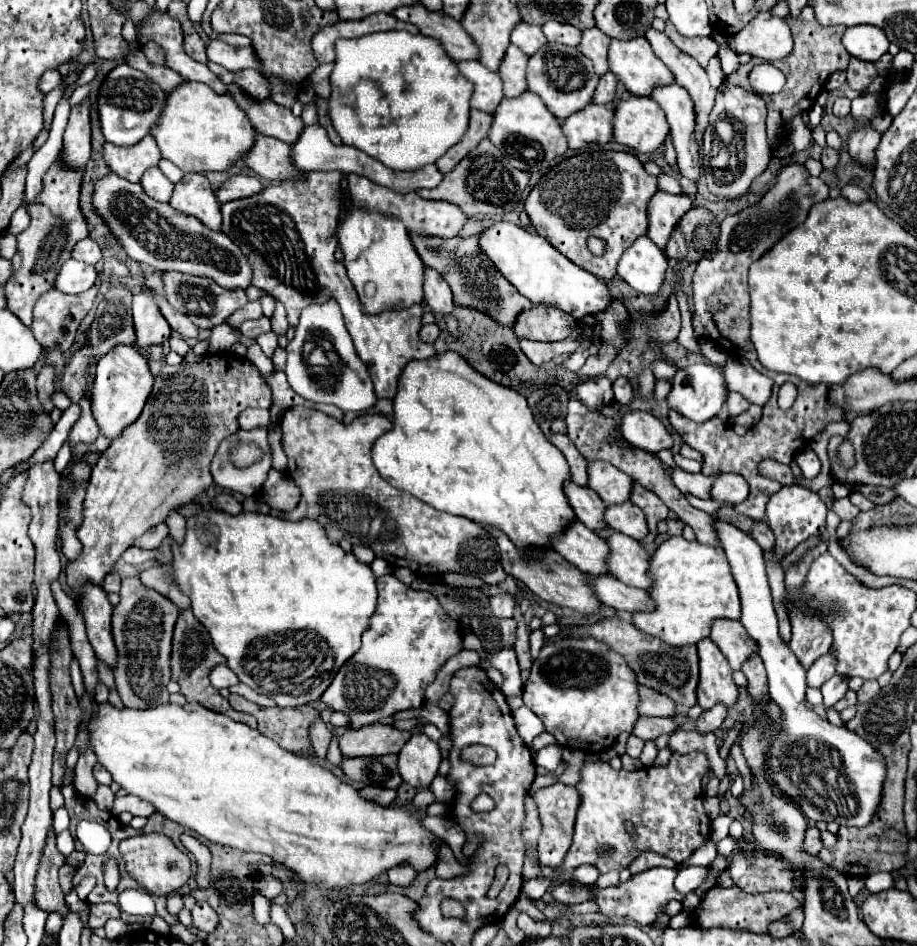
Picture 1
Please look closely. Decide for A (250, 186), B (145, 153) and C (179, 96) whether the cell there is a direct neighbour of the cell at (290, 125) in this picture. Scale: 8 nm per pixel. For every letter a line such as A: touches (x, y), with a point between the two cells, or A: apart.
A: apart
B: apart
C: touches (242, 109)

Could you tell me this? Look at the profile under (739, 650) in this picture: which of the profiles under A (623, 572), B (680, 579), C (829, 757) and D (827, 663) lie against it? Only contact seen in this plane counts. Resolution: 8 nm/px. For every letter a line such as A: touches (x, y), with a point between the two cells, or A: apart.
A: apart
B: touches (718, 618)
C: touches (749, 635)
D: apart

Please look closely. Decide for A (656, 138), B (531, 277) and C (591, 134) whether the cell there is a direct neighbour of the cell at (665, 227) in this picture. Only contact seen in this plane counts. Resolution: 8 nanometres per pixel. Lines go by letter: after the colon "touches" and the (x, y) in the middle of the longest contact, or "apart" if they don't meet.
A: apart
B: apart
C: apart

